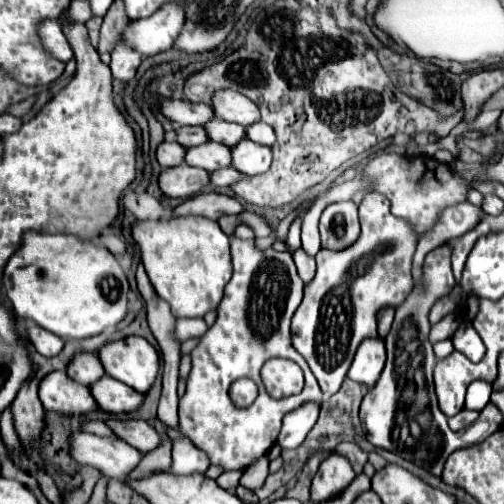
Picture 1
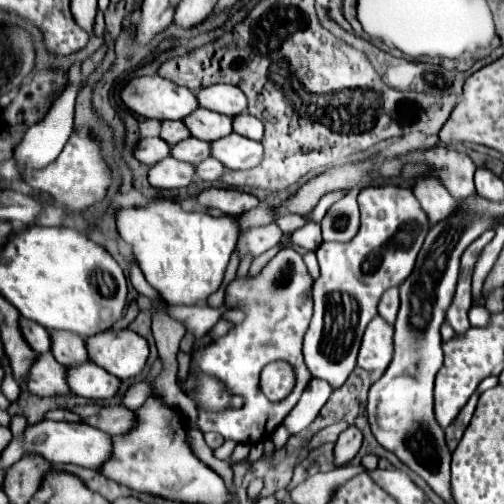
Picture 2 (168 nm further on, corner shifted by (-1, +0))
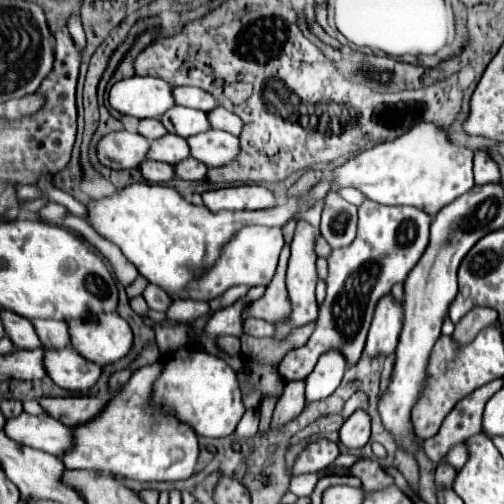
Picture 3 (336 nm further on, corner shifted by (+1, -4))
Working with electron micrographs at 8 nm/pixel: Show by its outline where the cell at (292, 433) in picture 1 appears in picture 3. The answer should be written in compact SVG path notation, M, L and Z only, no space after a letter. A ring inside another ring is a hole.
M338 351L324 353L318 359L314 371L304 379L306 403L326 399L340 385L344 371L346 371L346 359Z

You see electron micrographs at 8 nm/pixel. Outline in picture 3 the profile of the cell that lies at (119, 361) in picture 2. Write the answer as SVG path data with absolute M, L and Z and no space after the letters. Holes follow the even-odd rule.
M104 313L92 321L68 321L72 347L100 367L124 359L134 343L130 325L118 313Z

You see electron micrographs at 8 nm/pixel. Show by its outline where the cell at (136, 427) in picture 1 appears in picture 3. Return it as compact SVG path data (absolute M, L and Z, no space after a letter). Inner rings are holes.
M44 397L40 399L40 405L46 409L50 417L62 421L68 427L78 427L98 417L108 405L108 399L102 399L102 397L54 397L54 399Z

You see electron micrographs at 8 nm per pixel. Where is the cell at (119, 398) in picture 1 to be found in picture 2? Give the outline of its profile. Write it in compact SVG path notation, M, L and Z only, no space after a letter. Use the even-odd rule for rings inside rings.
M80 363L76 367L66 367L68 373L68 387L72 393L88 399L108 399L112 397L118 387L120 379L110 375L108 371L100 369L96 363Z

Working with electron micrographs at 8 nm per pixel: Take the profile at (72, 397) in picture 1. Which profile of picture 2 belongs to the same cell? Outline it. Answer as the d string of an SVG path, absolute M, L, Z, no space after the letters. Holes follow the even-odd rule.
M52 353L36 355L34 363L28 369L26 385L34 395L40 397L70 393L66 385L66 367L60 367Z

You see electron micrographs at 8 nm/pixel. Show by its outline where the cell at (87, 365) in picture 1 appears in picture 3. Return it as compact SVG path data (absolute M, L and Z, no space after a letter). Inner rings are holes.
M34 319L32 321L42 347L44 349L64 349L70 345L70 333L68 325L64 321L52 321L52 319Z

